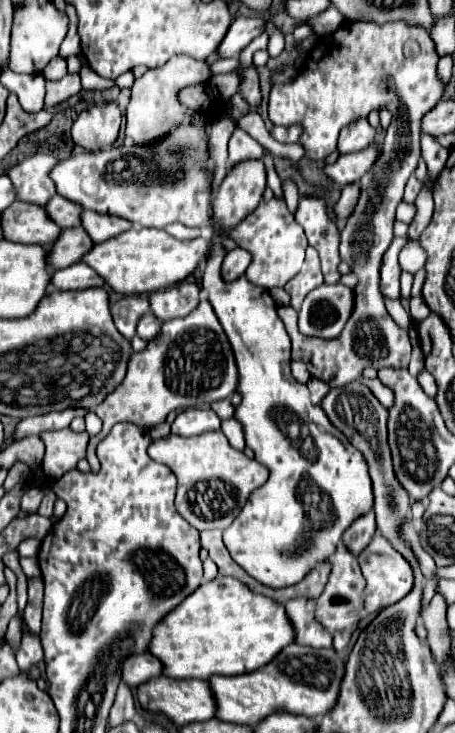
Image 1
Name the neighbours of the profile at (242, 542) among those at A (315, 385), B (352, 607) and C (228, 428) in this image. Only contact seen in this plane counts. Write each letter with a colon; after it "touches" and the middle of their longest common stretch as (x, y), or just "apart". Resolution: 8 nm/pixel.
A: touches (309, 396)
B: touches (334, 550)
C: touches (242, 428)

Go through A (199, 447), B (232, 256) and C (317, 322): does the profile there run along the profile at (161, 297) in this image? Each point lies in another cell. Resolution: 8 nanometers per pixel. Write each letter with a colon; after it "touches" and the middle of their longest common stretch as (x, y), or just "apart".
A: apart
B: apart
C: apart

